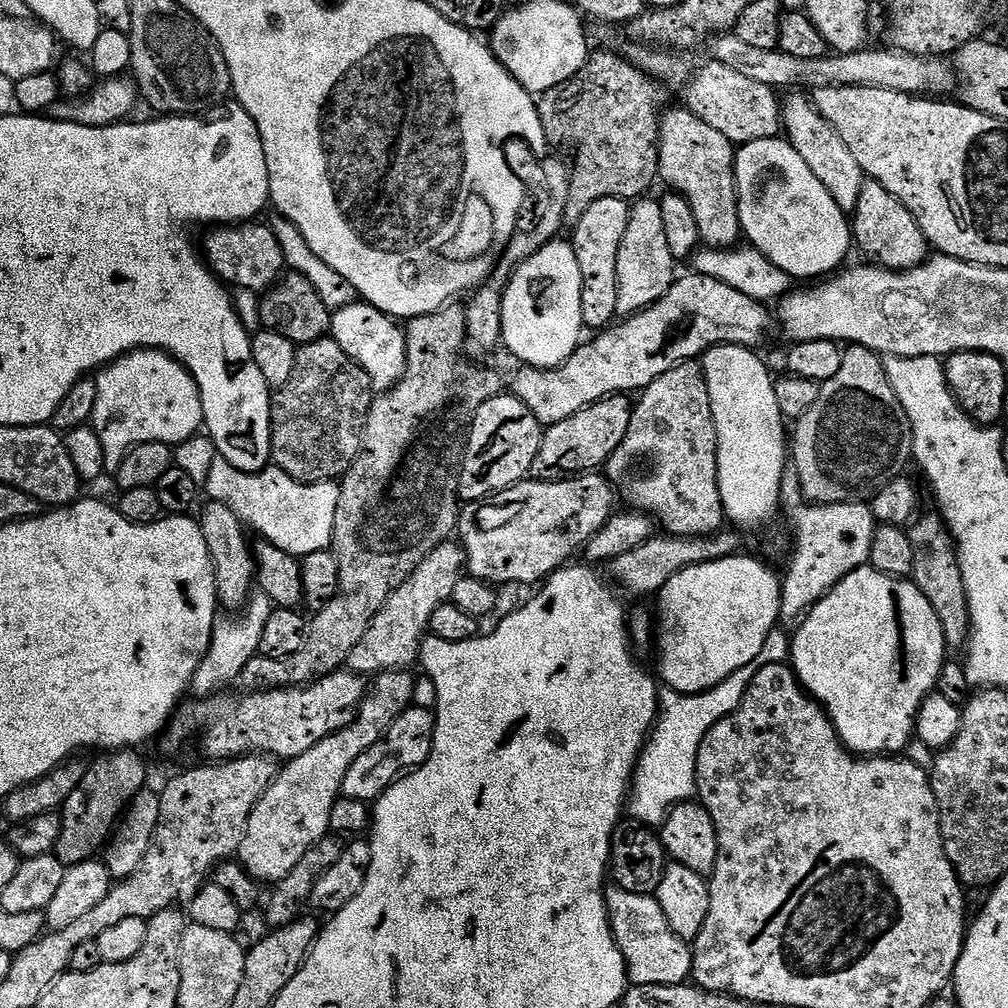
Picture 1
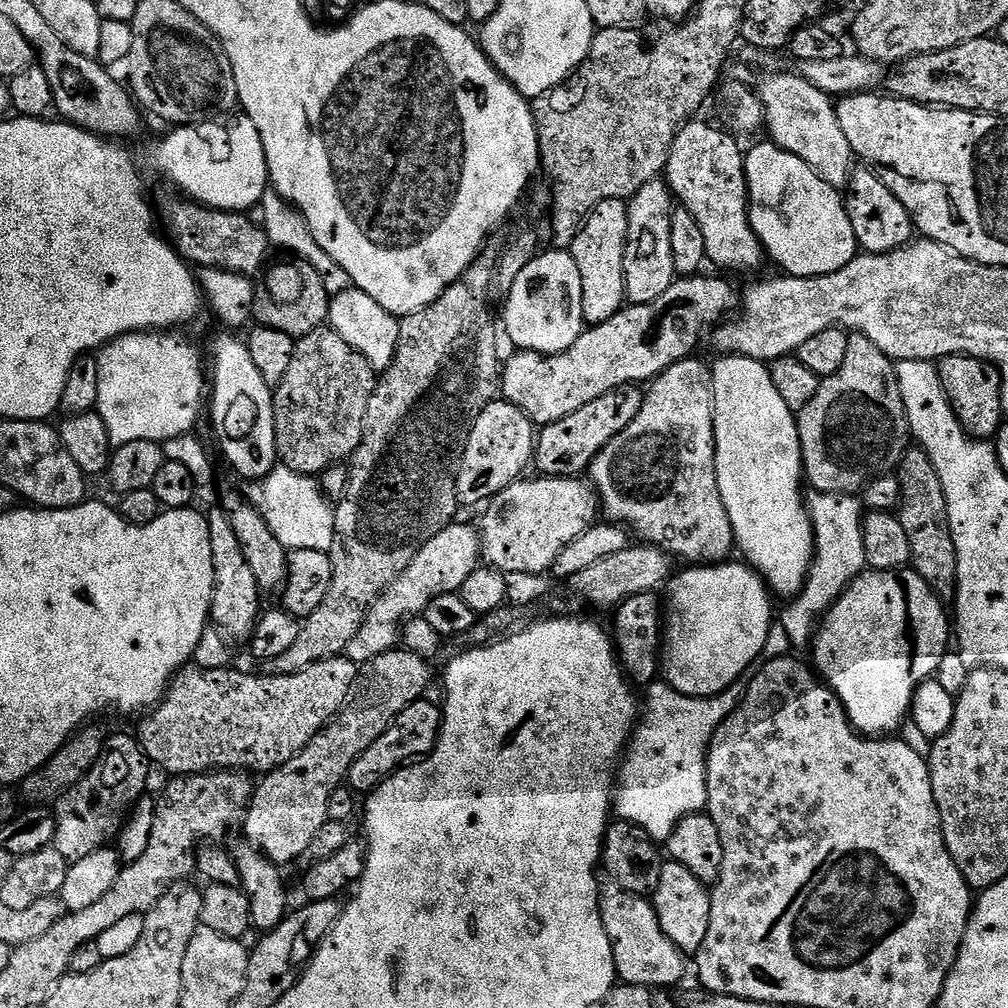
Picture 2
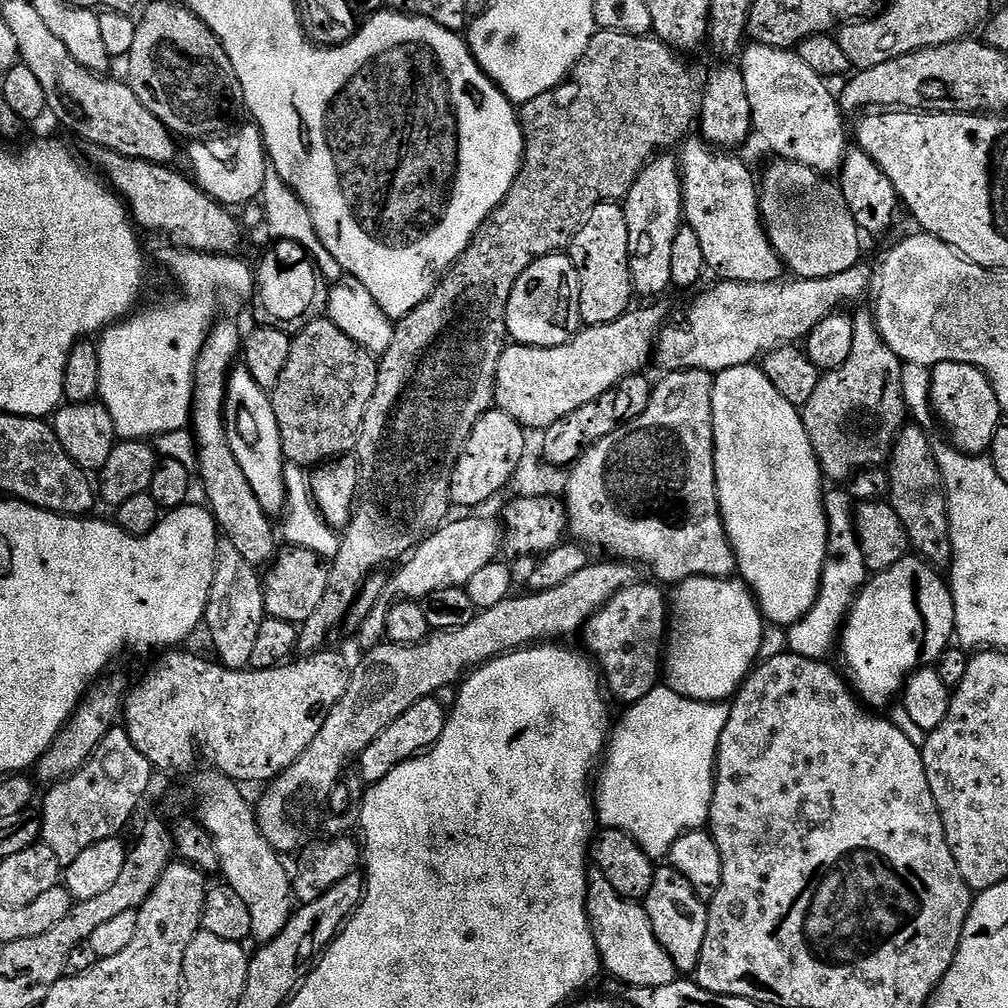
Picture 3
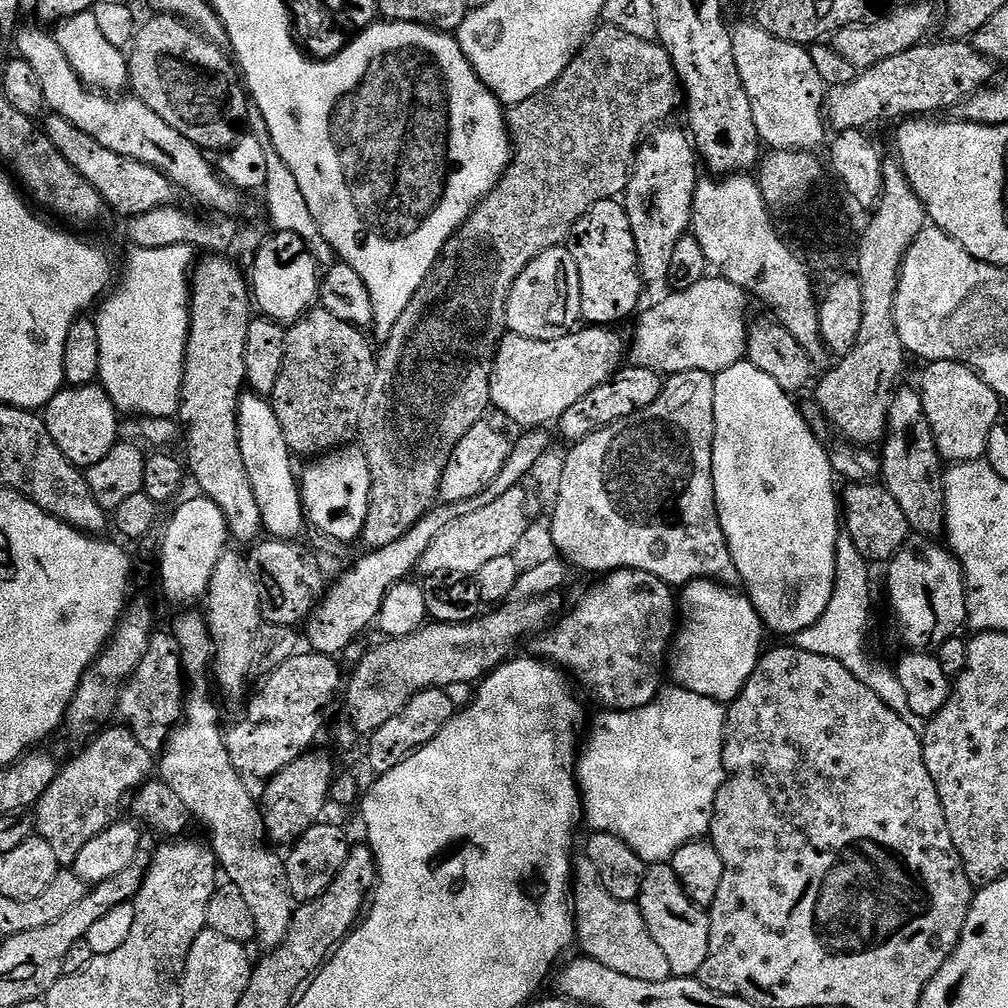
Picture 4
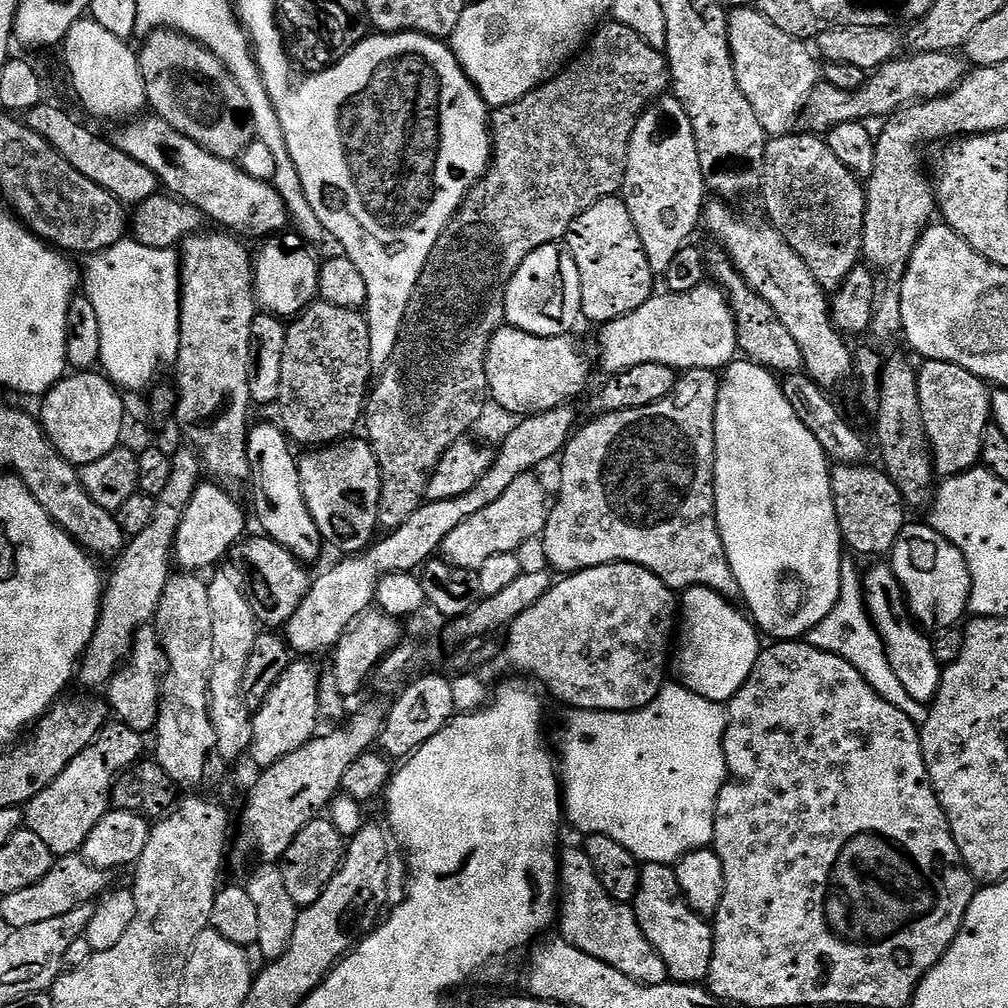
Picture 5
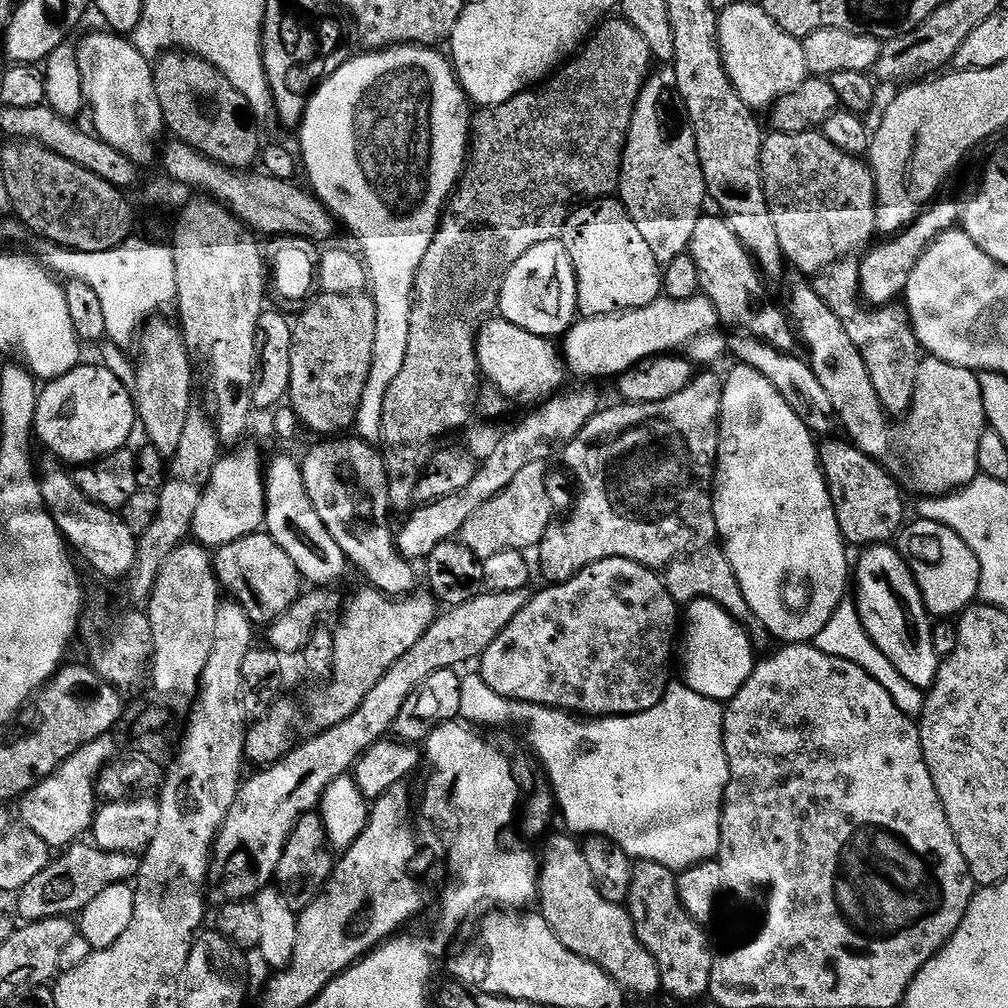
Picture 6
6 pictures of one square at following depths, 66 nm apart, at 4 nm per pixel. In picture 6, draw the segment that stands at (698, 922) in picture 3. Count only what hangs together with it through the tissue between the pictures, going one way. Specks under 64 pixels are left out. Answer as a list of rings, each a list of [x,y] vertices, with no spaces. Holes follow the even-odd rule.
[[[642,860],[632,865],[630,894],[626,905],[638,942],[650,950],[658,962],[658,974],[663,995],[676,1000],[700,1000],[708,996],[714,947],[701,925],[686,914],[678,898],[677,873],[653,860]]]

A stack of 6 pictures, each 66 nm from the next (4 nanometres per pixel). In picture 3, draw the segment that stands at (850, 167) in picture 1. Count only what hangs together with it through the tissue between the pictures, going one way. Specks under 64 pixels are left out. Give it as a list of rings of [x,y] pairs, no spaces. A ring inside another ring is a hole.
[[[752,42],[743,49],[739,60],[755,135],[760,135],[779,159],[792,160],[821,174],[839,173],[850,140],[844,137],[845,117],[834,92],[824,85],[825,77],[810,70],[794,50],[787,48]]]

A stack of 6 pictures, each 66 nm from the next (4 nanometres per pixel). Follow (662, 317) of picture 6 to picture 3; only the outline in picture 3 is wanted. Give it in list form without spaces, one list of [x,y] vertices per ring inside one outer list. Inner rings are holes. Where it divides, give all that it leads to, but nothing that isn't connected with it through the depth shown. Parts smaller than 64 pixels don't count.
[[[858,263],[850,270],[834,274],[830,278],[784,278],[775,284],[720,280],[713,288],[708,288],[701,296],[693,298],[692,305],[685,310],[684,317],[677,324],[668,322],[661,328],[654,345],[655,363],[660,363],[665,373],[682,372],[686,368],[701,368],[704,372],[715,374],[759,361],[765,354],[784,344],[795,345],[803,341],[810,334],[810,330],[814,330],[814,326],[818,326],[818,322],[822,322],[822,318],[826,318],[828,313],[837,311],[847,300],[856,300],[863,294],[864,287],[868,284],[864,267],[863,263]]]

